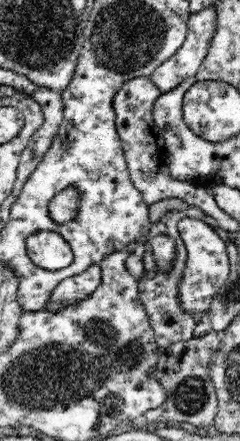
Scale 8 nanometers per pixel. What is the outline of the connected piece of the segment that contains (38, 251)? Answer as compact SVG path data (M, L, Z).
M36 231L25 241L29 258L40 268L64 270L73 262L68 242L55 231Z

